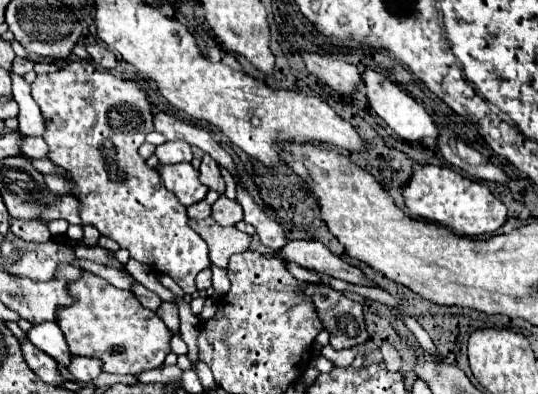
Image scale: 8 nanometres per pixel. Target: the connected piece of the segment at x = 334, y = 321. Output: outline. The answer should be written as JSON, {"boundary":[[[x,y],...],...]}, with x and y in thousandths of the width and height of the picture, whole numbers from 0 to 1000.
{"boundary":[[[563,721],[559,736],[582,761],[593,812],[615,848],[612,873],[623,888],[656,883],[686,858],[675,812],[675,777],[667,766],[649,761],[608,721]]]}

